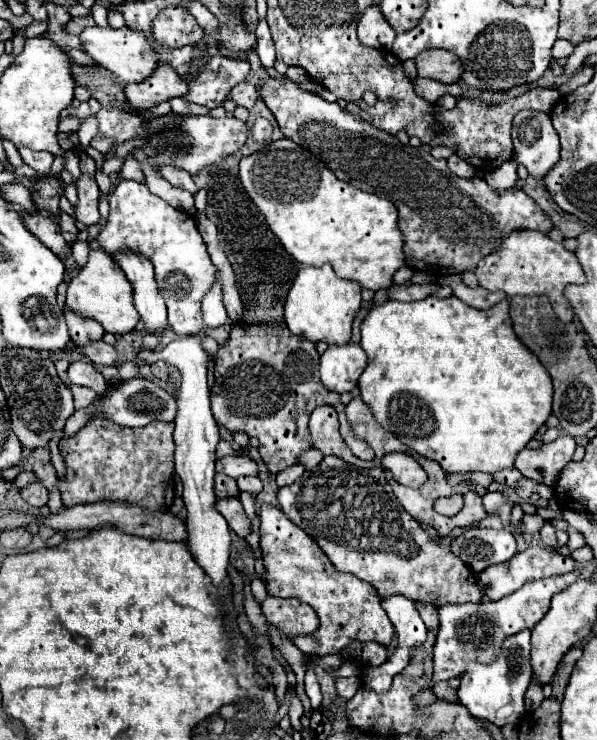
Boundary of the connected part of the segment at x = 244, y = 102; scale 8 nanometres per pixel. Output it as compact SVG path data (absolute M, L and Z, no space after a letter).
M240 82L240 84L236 84L234 88L232 88L232 92L230 92L230 98L238 104L238 106L244 106L244 108L252 108L254 106L254 102L256 102L256 98L258 98L258 90L256 90L256 86L254 84L250 84L250 82Z

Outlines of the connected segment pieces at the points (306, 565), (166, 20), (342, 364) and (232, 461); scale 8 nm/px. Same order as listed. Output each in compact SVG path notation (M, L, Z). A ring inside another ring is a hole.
M260 504L260 548L264 558L264 568L272 582L266 582L268 594L282 598L298 598L300 602L314 608L320 618L320 628L314 634L298 636L294 644L312 656L336 654L350 644L350 640L358 642L378 642L382 646L390 646L396 636L394 626L380 606L380 596L374 586L356 578L354 574L344 574L334 570L328 556L320 550L320 546L298 528L280 508L272 504Z
M162 10L156 16L156 24L152 24L152 36L160 46L180 48L186 44L196 44L202 38L200 26L196 20L184 10Z
M360 344L330 346L320 356L320 382L330 392L350 392L366 368L366 356Z
M224 456L216 460L216 472L228 476L228 478L238 478L244 474L256 476L258 466L248 458L248 456Z

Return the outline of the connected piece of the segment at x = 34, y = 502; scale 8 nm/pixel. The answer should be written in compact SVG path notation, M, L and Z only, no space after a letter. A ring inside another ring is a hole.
M36 482L36 484L30 484L30 486L26 486L26 488L22 488L20 490L22 492L22 498L30 504L30 506L44 506L46 502L48 502L48 490L40 484L40 482Z

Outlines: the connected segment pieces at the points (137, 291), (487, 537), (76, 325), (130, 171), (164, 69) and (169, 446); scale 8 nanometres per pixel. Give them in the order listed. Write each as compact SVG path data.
M134 252L116 254L114 260L118 262L118 266L134 288L134 306L140 314L140 320L144 322L146 332L162 336L168 326L166 304L158 292L152 264Z
M472 528L452 542L452 552L474 572L500 564L516 554L516 540L508 530Z
M64 308L64 316L66 316L66 324L68 324L68 330L70 330L70 336L72 336L72 340L74 340L74 344L78 348L84 348L90 342L102 340L104 330L102 330L102 326L98 322L84 320L84 318L76 316L76 314L72 314L68 308Z
M100 108L100 112L96 112L94 116L98 120L98 138L112 138L112 148L106 154L102 154L104 160L114 156L116 148L132 138L140 138L144 142L140 148L132 148L128 152L128 156L124 158L122 170L118 172L120 178L136 180L136 182L146 182L144 168L136 158L138 150L142 150L146 154L150 168L156 172L160 172L160 166L174 166L174 168L186 170L190 174L198 174L200 170L212 168L222 158L240 150L248 138L246 122L242 122L234 116L212 118L212 116L180 116L180 114L170 112L166 116L156 116L154 120L146 120L140 114L130 114L130 112L116 110L116 108L112 108L112 110Z
M166 64L156 66L156 70L152 72L152 76L148 76L148 80L124 86L126 100L130 102L132 108L138 108L138 110L144 110L164 100L170 100L174 96L186 94L186 90L188 90L186 82Z
M96 418L88 422L72 438L60 440L60 452L66 462L66 478L60 480L60 492L64 506L88 504L88 502L132 502L134 506L144 506L144 510L166 510L174 498L172 466L174 466L174 440L172 422L152 422L144 428L124 428L108 420Z

